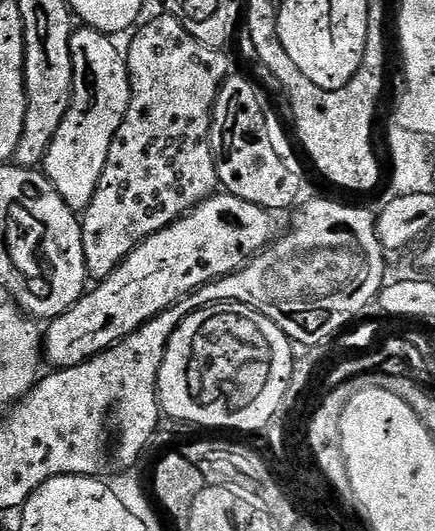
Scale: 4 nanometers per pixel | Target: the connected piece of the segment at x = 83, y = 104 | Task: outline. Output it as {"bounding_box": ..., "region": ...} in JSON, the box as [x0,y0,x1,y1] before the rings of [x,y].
{"bounding_box":[43,27,133,211],"region":[[[81,27],[74,32],[71,39],[71,51],[73,52],[73,100],[69,103],[69,110],[59,123],[59,127],[53,136],[53,142],[49,144],[49,150],[43,158],[43,172],[49,178],[49,182],[63,195],[67,207],[74,211],[84,211],[91,203],[95,191],[99,187],[99,179],[103,175],[103,167],[107,163],[107,155],[111,151],[111,143],[115,139],[115,131],[125,121],[129,100],[133,94],[133,88],[129,82],[129,62],[126,54],[117,50],[117,45],[108,33],[100,33],[97,29]]]}

